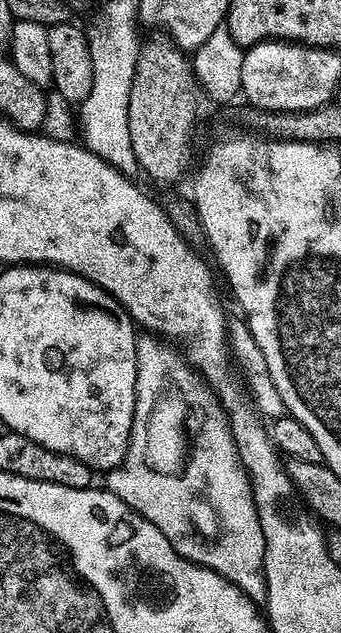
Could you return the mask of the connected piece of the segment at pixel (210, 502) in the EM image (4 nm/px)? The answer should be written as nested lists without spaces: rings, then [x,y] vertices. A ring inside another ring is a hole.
[[[145,334],[137,341],[137,377],[135,378],[135,418],[131,426],[131,438],[127,446],[127,454],[118,468],[113,468],[104,477],[104,487],[111,494],[115,494],[132,512],[138,512],[147,522],[151,522],[171,542],[171,546],[183,558],[187,558],[192,564],[201,564],[217,572],[228,580],[230,584],[245,593],[254,604],[261,606],[265,602],[265,543],[263,542],[263,530],[259,526],[259,516],[253,502],[253,491],[249,486],[249,476],[245,473],[245,467],[237,453],[237,444],[233,441],[231,422],[227,413],[218,402],[218,399],[208,392],[201,383],[202,377],[184,363],[177,364],[176,360],[163,352],[158,341],[152,335]]]

